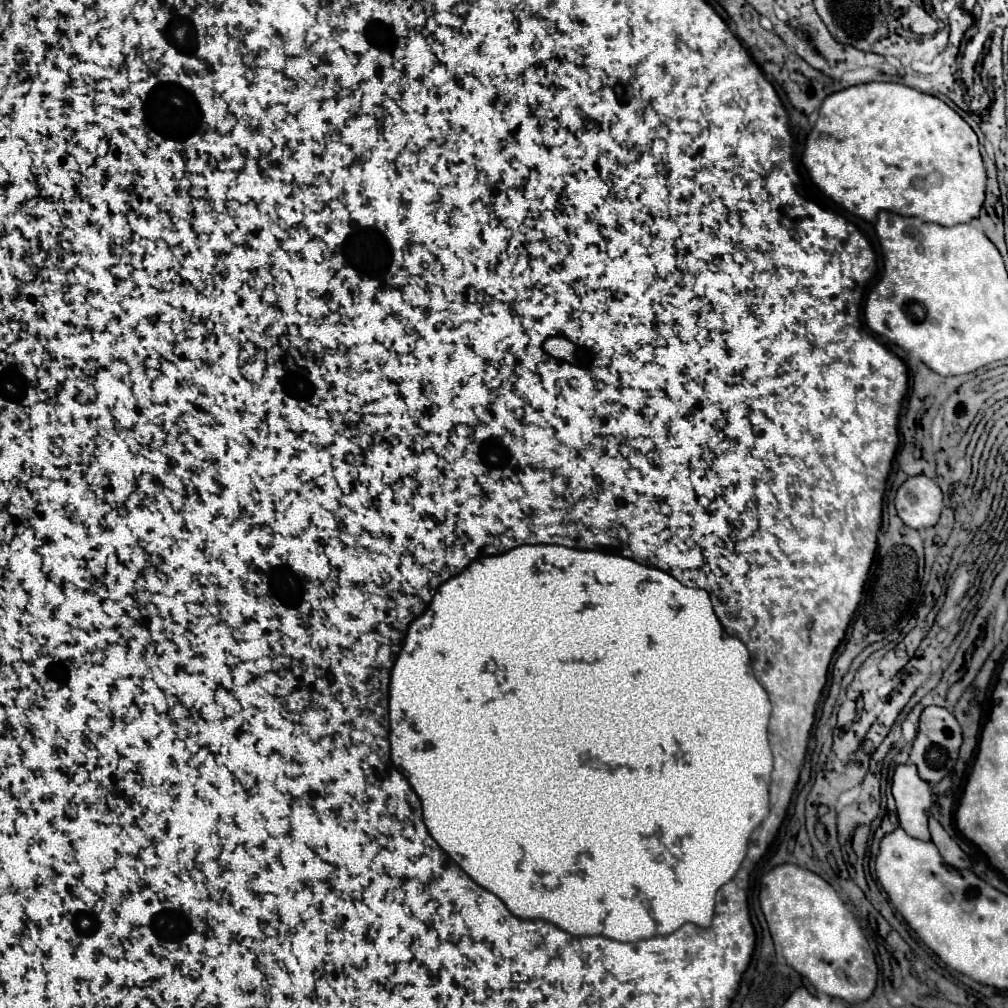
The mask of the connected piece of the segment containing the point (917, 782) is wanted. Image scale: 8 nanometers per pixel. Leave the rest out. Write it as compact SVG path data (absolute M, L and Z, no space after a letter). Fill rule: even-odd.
M906 763L896 767L892 777L892 795L896 799L902 829L914 839L930 841L928 809L932 805L932 791L930 785L920 779L916 765Z

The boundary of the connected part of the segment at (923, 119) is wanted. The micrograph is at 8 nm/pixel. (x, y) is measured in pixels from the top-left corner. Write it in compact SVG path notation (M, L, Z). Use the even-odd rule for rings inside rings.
M862 83L862 85L854 85L854 87L848 87L848 89L842 89L838 93L828 95L828 99L824 99L824 103L820 107L820 119L806 139L806 149L802 153L802 163L804 163L812 183L826 197L830 197L834 203L842 205L850 213L854 213L854 215L870 221L870 223L876 221L878 211L892 211L892 213L898 213L902 217L918 217L918 219L928 221L928 223L938 223L938 225L944 225L944 227L952 227L952 225L970 223L972 219L976 219L980 209L982 209L982 203L984 203L986 169L984 169L984 163L982 163L982 155L978 151L978 137L972 131L972 127L954 109L950 109L944 101L940 101L932 95L920 93L912 87L900 85L900 83Z

